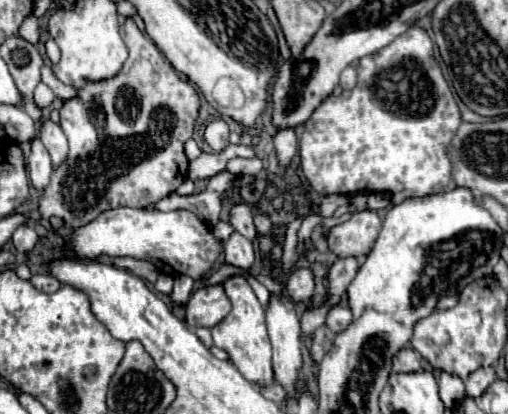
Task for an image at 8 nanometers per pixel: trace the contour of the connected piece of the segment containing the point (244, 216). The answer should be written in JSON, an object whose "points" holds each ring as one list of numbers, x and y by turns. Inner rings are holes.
{"points":[[236,204,236,206,232,206,230,224,232,224,232,228,234,228,236,232,240,232,244,238,256,240,258,232,256,232,256,226,254,226,254,216,252,216,250,206,246,206,246,204]]}

